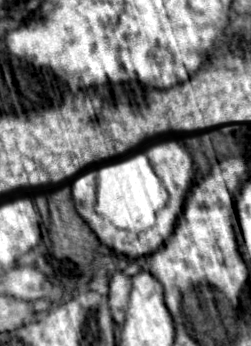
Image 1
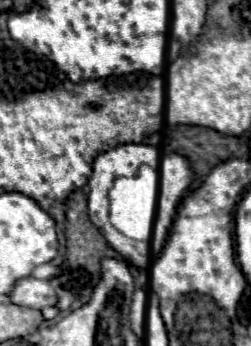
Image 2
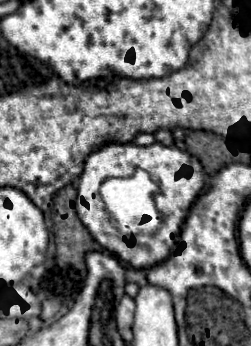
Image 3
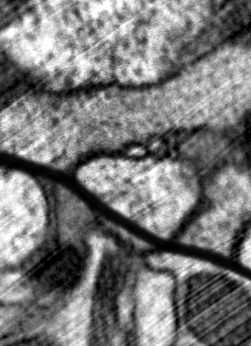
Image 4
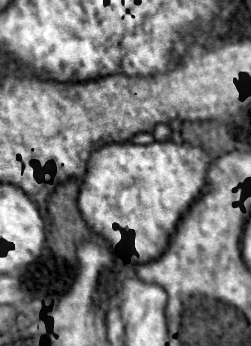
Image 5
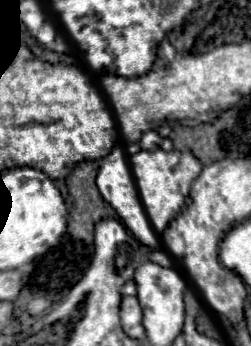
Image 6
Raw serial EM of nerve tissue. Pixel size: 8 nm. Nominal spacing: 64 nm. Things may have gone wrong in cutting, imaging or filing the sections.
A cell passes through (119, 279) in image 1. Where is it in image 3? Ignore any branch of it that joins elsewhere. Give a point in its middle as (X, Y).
(125, 315)

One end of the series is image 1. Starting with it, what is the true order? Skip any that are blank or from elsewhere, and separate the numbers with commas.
1, 2, 3, 4, 5, 6

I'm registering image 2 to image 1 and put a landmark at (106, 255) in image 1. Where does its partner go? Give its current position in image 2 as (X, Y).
(123, 266)

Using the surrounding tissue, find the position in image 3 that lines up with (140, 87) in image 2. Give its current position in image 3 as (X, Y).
(130, 88)

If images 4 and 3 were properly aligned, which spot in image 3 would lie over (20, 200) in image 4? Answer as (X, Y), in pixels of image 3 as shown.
(19, 220)

